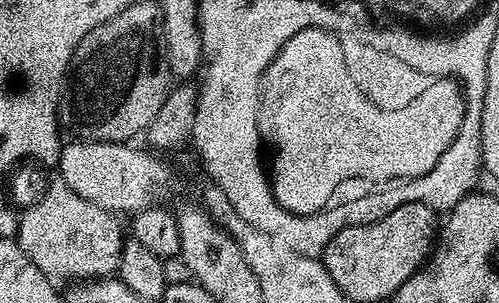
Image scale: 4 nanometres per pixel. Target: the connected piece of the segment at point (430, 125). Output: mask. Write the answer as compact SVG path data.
M321 28L298 30L286 46L270 62L260 80L260 101L258 102L258 126L261 141L272 151L272 168L270 164L270 183L276 201L284 209L292 213L306 214L323 211L332 201L332 197L347 180L380 180L376 182L403 182L416 176L426 174L442 158L446 146L454 142L464 117L464 93L455 80L446 76L437 76L428 70L411 68L406 62L387 56L376 48L369 48L367 43L360 42L356 48L356 56L360 59L360 68L352 60L346 60L347 50L340 46L341 37L335 32L327 32Z

